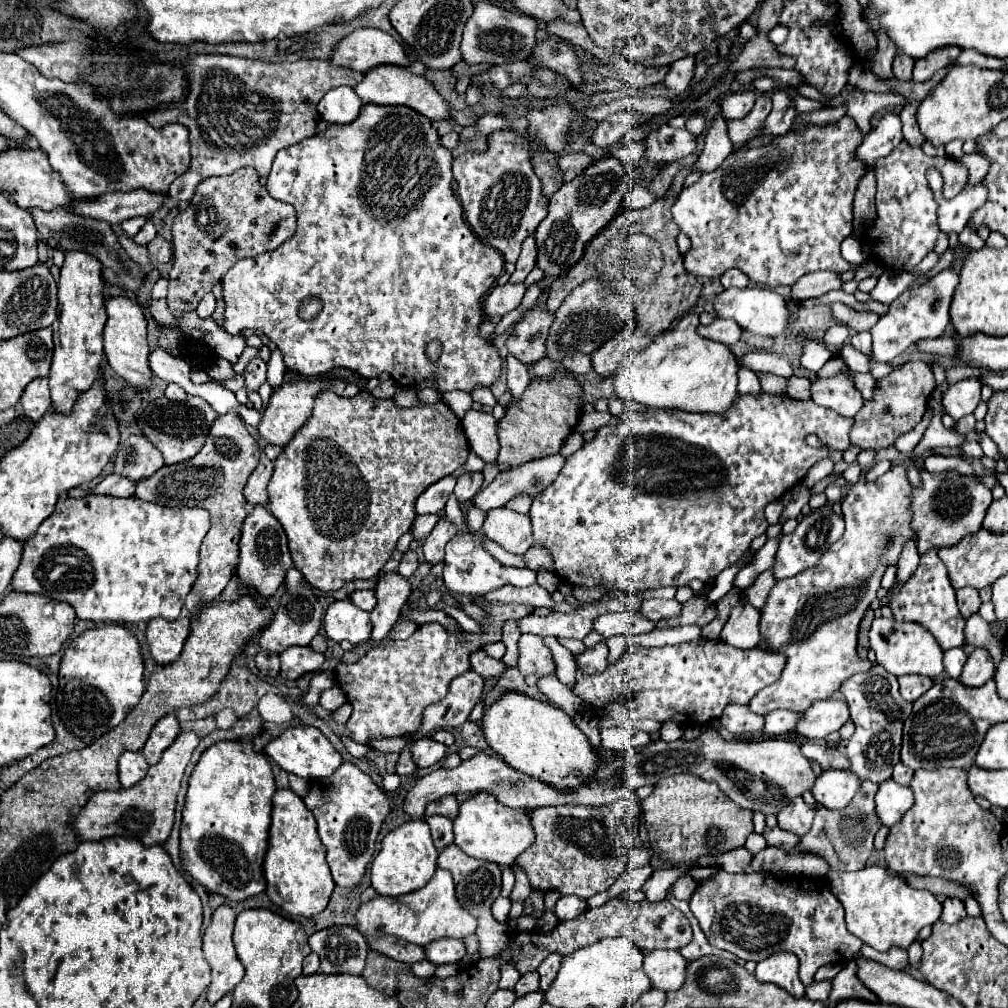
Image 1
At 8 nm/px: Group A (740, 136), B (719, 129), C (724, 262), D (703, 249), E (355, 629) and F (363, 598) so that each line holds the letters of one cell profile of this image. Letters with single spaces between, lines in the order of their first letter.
A
B
C D
E
F

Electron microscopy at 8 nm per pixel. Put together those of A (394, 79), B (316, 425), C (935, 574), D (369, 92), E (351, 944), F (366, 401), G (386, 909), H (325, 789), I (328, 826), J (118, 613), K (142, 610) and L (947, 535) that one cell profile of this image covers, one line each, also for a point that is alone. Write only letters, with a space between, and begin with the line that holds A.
A D
B F
C
E
G
H I
J K
L

